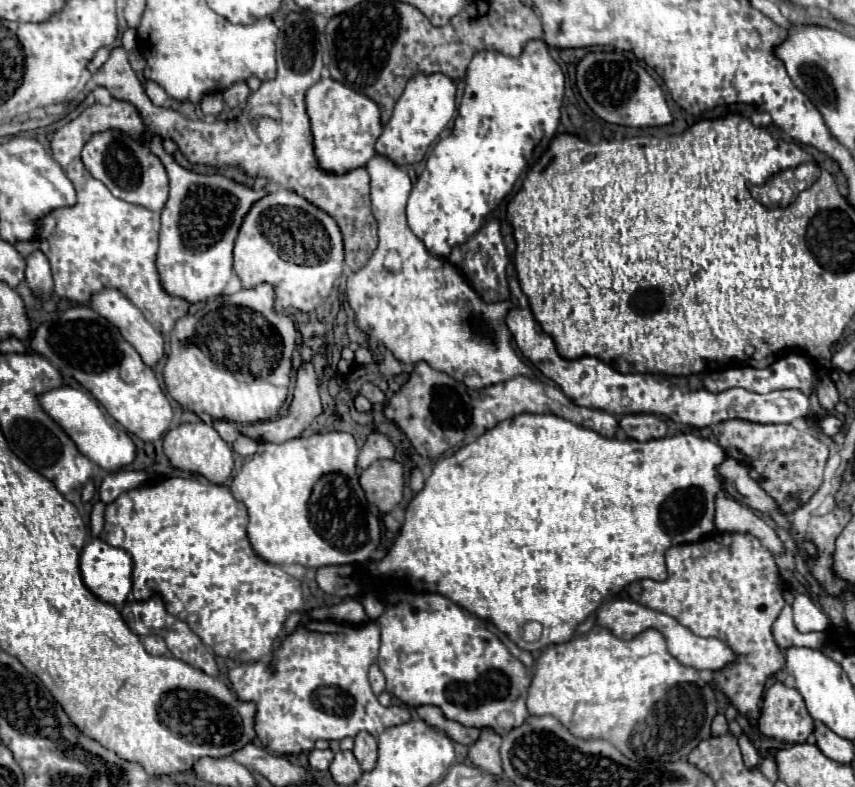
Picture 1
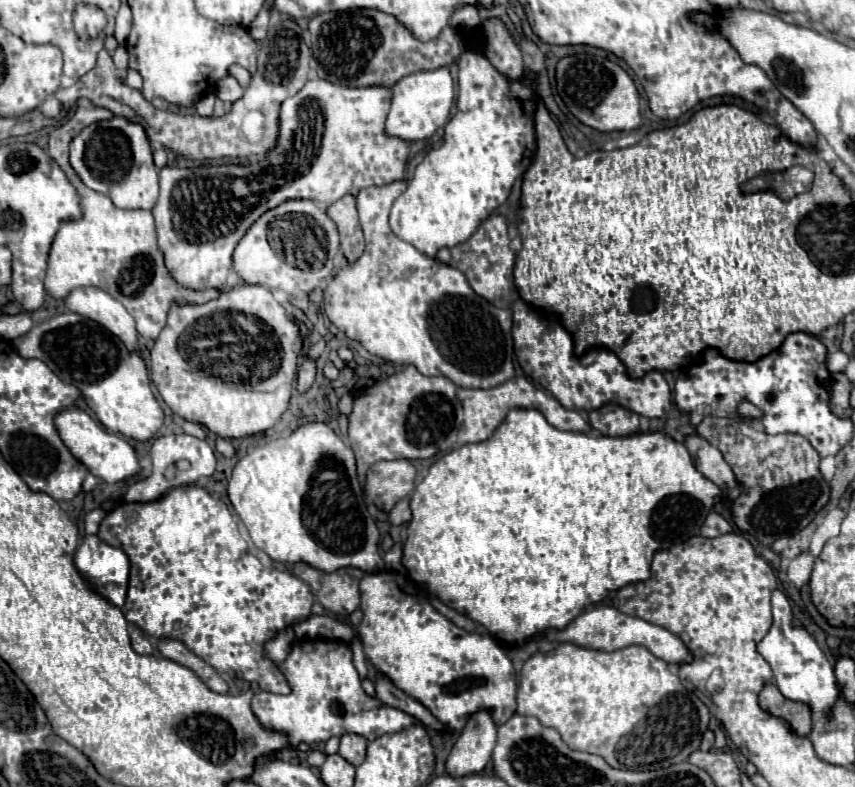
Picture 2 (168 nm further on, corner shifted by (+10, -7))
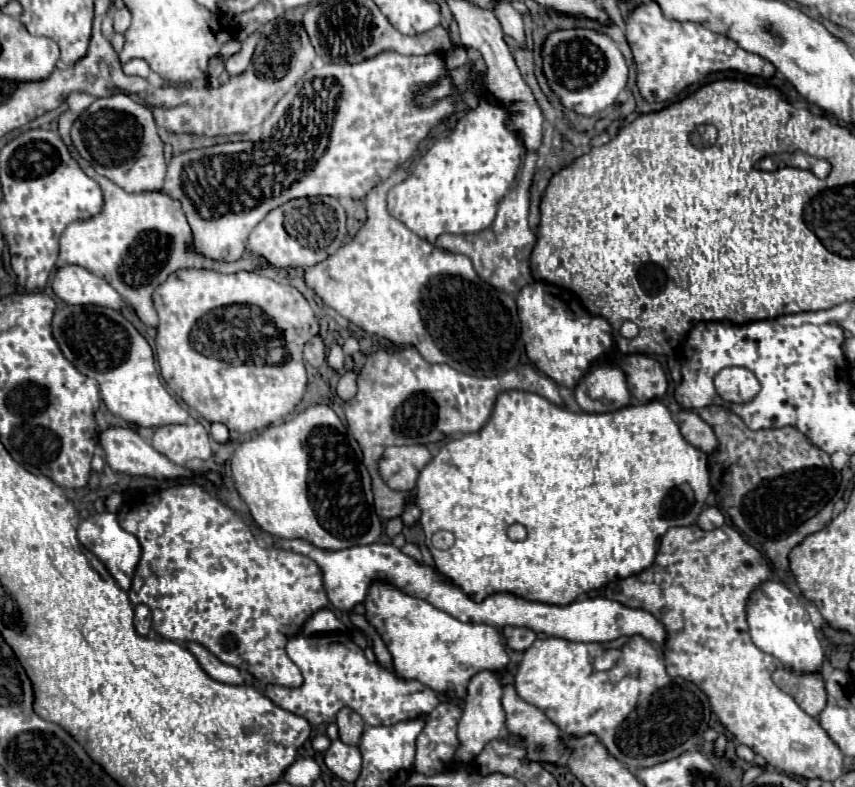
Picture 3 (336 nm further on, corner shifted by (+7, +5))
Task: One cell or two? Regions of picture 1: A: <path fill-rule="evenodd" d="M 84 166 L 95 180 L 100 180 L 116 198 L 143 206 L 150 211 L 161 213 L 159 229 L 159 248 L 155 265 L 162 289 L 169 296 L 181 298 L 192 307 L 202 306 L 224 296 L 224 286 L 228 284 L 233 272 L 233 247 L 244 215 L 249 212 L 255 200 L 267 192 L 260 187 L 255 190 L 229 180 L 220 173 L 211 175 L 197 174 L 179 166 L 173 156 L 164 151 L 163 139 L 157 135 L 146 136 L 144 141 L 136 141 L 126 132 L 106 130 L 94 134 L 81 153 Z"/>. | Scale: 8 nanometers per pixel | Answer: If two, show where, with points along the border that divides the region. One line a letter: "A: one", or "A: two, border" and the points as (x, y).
A: two, border (150, 136), (149, 149), (160, 160), (168, 179), (168, 197), (161, 213)

